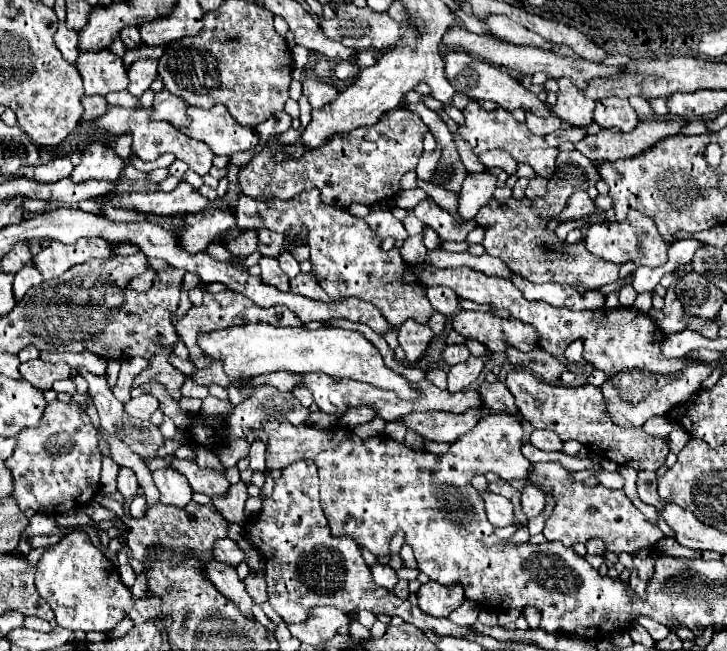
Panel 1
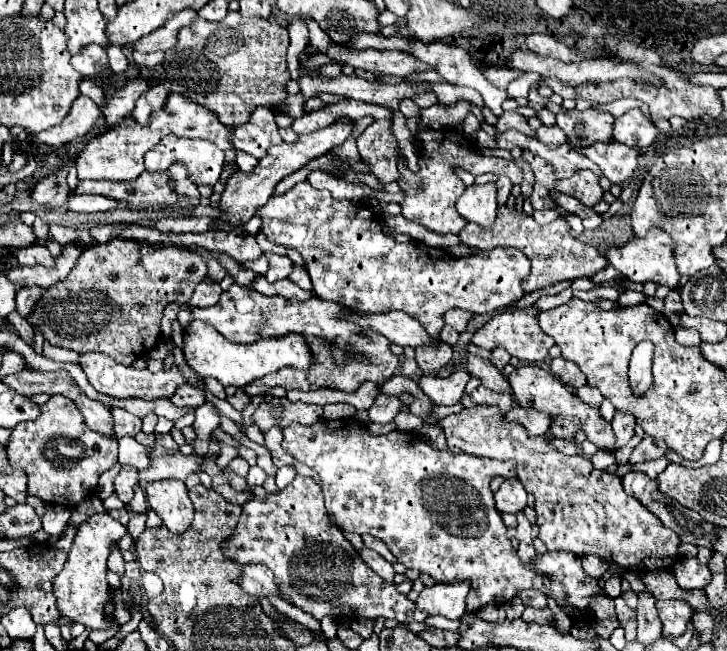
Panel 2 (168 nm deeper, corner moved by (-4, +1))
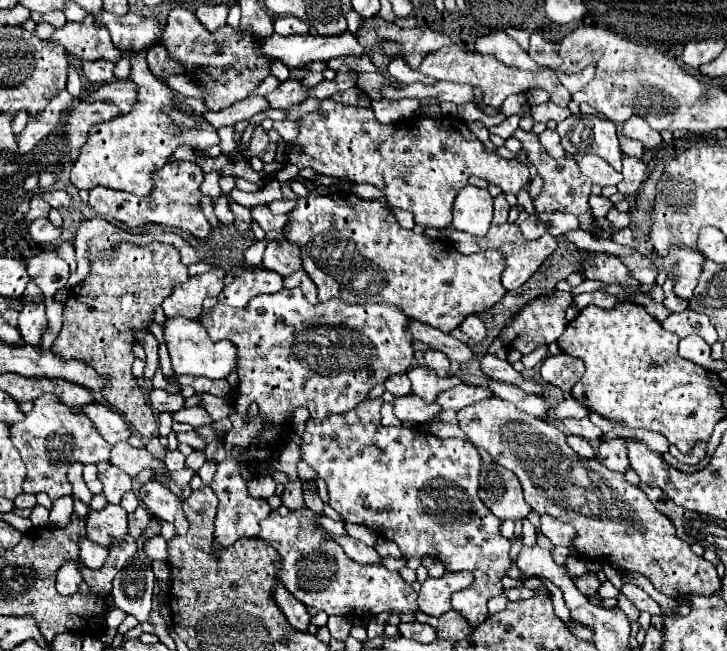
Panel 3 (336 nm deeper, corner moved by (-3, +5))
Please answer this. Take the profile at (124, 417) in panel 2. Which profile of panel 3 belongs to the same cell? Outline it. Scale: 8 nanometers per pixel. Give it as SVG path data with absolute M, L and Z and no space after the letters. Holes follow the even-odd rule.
M87 404L77 408L77 414L85 414L89 420L93 420L93 424L97 426L99 434L109 442L109 444L117 444L121 440L127 440L131 436L131 430L127 426L127 422L109 406L103 404Z

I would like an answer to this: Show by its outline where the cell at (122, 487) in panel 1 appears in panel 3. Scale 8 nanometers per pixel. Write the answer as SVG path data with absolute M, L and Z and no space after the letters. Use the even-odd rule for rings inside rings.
M115 466L107 468L105 472L99 472L99 480L103 484L103 494L109 504L119 504L121 496L131 490L131 476L117 470Z

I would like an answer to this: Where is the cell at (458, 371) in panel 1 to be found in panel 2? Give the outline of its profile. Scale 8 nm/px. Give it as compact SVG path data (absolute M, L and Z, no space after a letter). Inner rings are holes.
M458 370L450 374L448 378L438 378L434 374L424 374L418 378L418 384L422 392L434 402L442 406L454 406L460 402L464 394L464 386L470 380L470 374L464 370Z

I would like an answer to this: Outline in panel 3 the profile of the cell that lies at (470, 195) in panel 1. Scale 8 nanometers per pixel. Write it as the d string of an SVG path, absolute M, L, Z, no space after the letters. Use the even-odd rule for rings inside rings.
M465 186L453 204L453 228L473 236L485 236L491 226L493 198L487 190Z

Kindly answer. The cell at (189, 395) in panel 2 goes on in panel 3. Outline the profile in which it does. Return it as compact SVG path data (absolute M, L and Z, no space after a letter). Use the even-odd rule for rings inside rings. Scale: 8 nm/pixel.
M151 390L149 392L149 406L155 412L177 412L183 406L183 396L181 394L169 394L165 390Z

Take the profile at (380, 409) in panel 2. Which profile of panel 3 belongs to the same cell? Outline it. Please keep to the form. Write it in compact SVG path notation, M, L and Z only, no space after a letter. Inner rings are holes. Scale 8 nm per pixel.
M415 394L403 396L403 398L395 398L395 416L401 422L419 422L419 424L427 424L439 418L441 414L441 406L437 402L433 404L425 404L421 402L421 398L417 398Z

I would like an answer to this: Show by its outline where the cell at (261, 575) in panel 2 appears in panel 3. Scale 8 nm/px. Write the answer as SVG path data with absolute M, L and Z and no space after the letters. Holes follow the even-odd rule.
M277 582L277 592L275 592L273 598L281 606L281 610L285 612L289 624L295 630L301 630L301 632L309 630L309 626L311 626L311 614L307 612L307 606L297 602L297 598L293 598L293 594L289 594L281 582Z

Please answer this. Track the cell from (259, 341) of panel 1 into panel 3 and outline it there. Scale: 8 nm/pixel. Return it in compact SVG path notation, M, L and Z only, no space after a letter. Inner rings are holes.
M167 318L163 322L165 346L169 350L171 366L175 374L191 374L205 378L227 378L227 374L237 366L237 348L229 340L213 342L201 322L193 322L187 318Z

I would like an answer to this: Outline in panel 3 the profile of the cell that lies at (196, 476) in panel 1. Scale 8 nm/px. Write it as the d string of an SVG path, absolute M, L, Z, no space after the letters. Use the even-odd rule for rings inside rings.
M117 442L111 448L109 462L127 472L129 476L137 476L143 468L153 468L157 474L167 472L165 464L155 460L145 448L131 448L127 442Z

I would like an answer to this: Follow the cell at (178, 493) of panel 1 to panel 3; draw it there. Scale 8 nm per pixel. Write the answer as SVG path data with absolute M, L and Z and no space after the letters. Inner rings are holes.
M149 480L147 484L141 486L139 498L153 516L157 516L165 522L171 522L175 526L177 534L185 534L189 530L189 522L183 514L181 500L175 494L171 494L171 490L167 486L163 486L155 480Z

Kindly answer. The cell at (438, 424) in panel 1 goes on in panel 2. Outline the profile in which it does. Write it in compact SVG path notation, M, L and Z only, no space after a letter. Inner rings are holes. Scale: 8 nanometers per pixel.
M472 406L464 408L458 414L446 416L438 420L442 430L446 432L446 442L452 452L466 452L472 456L486 456L494 460L512 460L516 462L518 480L524 484L528 492L534 494L534 510L538 518L540 534L538 538L546 544L548 550L570 550L576 556L594 554L602 560L608 560L622 570L670 570L678 560L678 544L680 538L674 530L666 528L646 506L642 506L636 498L628 496L620 484L620 478L600 472L592 466L592 462L584 456L564 456L548 446L548 438L536 436L530 438L520 424L504 422L502 412L496 406Z

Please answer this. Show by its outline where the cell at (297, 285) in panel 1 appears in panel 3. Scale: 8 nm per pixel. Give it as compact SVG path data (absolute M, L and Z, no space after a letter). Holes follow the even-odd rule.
M269 270L241 274L231 284L225 286L225 290L217 296L217 300L227 306L233 306L233 308L245 308L245 304L251 300L251 296L279 292L283 288L281 280L283 278L279 274L273 274Z

